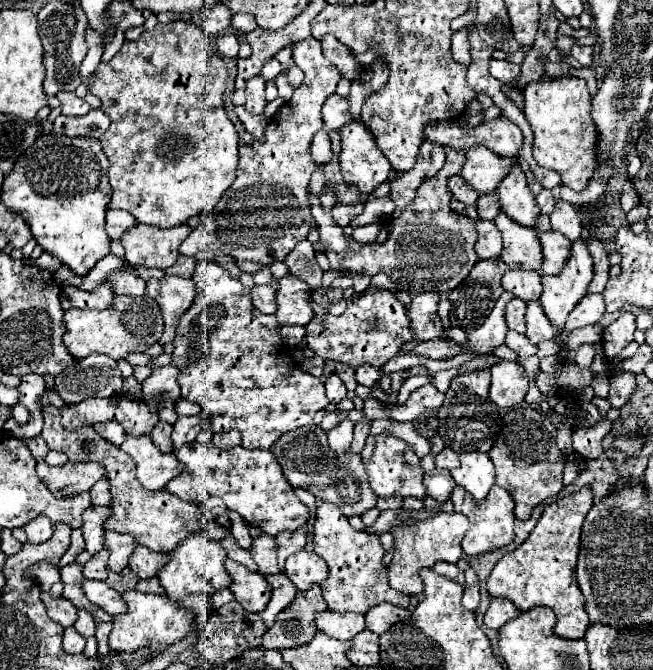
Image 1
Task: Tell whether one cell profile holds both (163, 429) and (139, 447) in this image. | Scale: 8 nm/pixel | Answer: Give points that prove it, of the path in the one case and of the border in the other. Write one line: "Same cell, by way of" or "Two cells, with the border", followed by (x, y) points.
Two cells, with the border (150, 435), (151, 440), (155, 443), (155, 446), (159, 448), (161, 452), (174, 452)

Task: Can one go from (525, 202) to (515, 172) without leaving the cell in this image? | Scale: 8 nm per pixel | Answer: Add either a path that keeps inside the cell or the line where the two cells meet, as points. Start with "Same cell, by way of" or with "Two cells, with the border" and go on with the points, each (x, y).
Same cell, by way of (521, 184)

